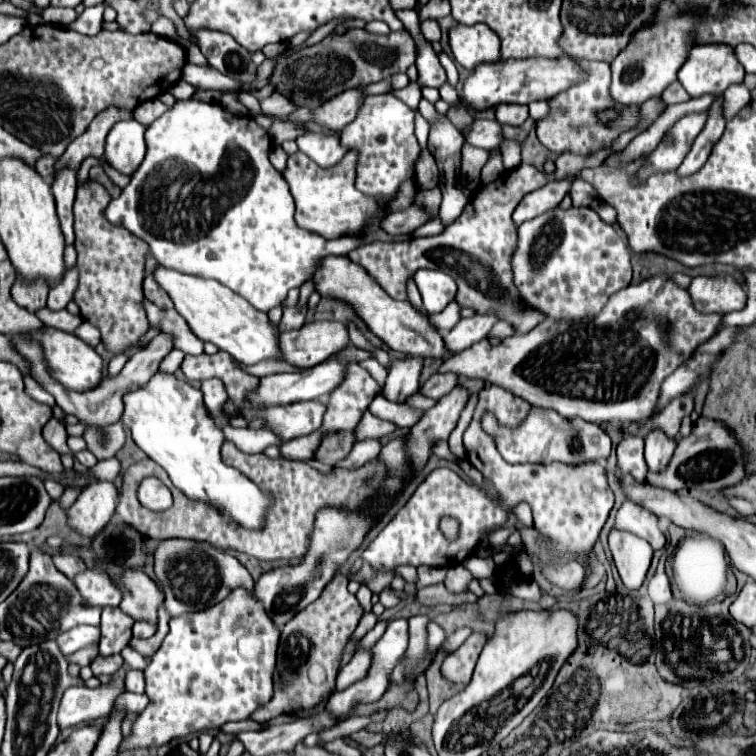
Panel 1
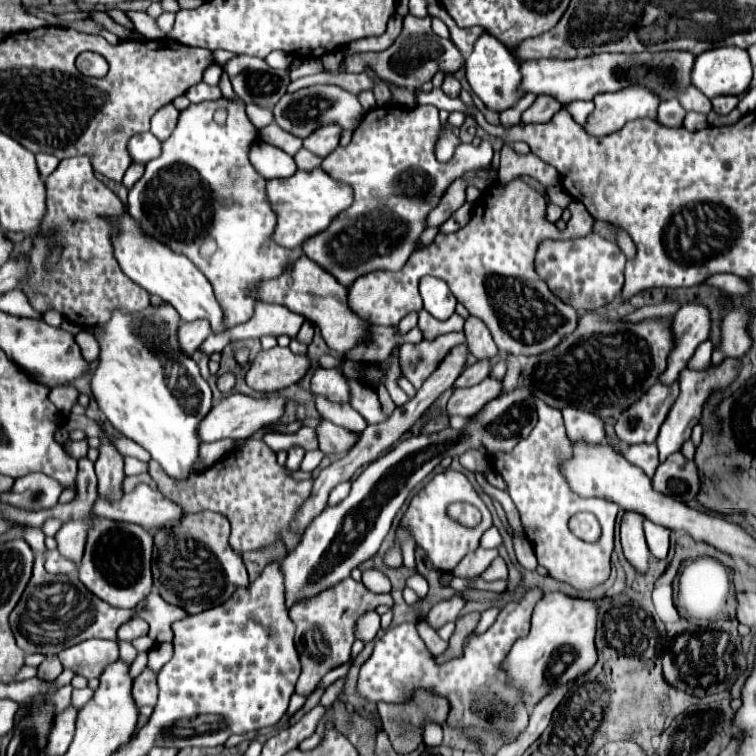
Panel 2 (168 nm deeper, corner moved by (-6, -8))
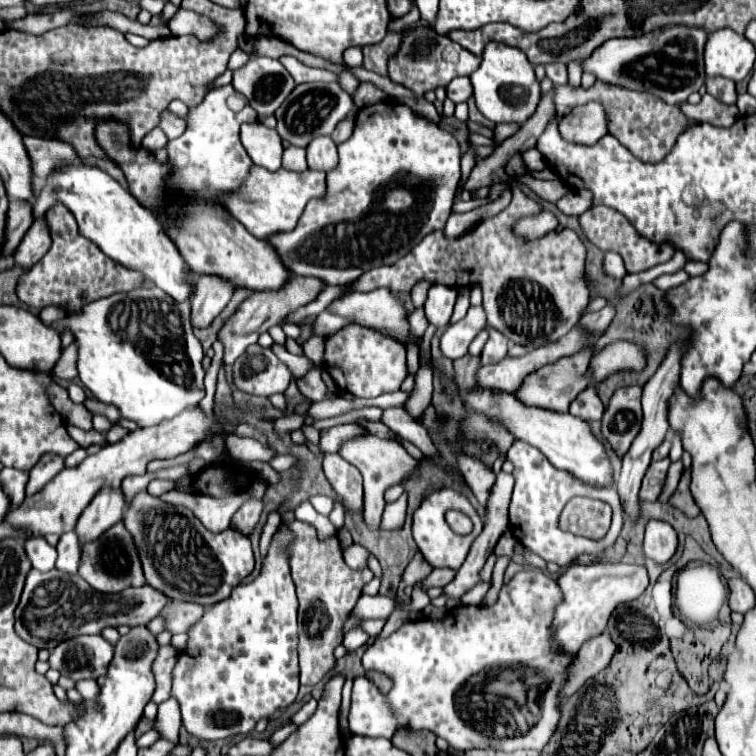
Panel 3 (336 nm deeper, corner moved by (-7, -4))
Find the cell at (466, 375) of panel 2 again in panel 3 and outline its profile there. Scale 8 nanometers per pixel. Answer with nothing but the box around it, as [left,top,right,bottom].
[481,329,509,365]

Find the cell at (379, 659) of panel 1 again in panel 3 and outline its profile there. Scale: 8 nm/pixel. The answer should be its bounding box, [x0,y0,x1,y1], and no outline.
[349,567,575,753]

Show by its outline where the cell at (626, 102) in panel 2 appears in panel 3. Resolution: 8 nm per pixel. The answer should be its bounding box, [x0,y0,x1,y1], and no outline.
[559,103,607,145]

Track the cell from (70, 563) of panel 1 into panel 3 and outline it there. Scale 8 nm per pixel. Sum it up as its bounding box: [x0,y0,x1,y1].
[25,537,57,571]

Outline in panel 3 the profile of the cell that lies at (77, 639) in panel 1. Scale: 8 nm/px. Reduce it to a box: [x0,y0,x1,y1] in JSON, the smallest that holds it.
[49,635,111,681]

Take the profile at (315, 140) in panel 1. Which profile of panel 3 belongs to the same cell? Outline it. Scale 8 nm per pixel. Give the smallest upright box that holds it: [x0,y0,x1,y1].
[283,147,307,171]

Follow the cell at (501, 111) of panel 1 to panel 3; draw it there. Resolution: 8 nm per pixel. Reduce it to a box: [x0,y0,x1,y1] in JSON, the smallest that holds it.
[555,81,691,163]

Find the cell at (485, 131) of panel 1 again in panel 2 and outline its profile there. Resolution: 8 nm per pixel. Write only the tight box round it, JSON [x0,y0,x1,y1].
[302,105,492,285]

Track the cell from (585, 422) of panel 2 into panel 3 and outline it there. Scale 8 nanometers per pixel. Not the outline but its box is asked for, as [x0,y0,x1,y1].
[569,387,605,421]

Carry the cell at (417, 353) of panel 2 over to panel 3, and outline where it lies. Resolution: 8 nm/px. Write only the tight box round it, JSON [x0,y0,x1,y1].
[441,305,487,359]

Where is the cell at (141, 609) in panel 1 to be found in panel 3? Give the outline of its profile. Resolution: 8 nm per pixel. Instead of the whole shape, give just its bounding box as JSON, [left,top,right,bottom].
[163,603,205,633]

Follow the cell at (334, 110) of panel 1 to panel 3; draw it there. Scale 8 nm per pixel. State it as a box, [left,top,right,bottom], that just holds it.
[307,137,337,173]

